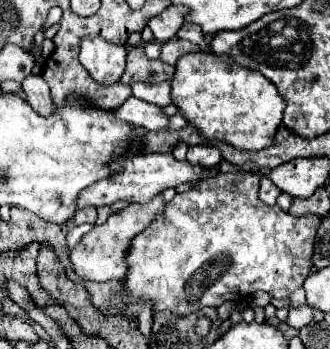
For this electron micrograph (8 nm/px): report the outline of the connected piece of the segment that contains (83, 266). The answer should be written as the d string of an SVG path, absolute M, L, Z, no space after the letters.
M158 194L146 204L130 204L128 208L112 214L102 226L94 226L70 252L70 262L74 266L74 272L80 278L92 282L108 282L114 278L124 278L128 272L126 254L130 250L130 242L156 218L156 214L164 212L164 206L166 202L162 194Z

